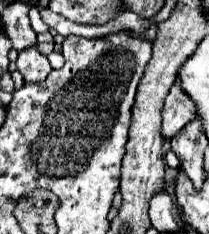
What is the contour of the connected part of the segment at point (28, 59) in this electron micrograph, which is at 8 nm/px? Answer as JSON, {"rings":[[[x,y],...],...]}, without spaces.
{"rings":[[[28,47],[28,51],[20,51],[16,65],[18,65],[18,71],[24,75],[26,83],[44,81],[52,71],[48,59],[38,51],[38,47]]]}

